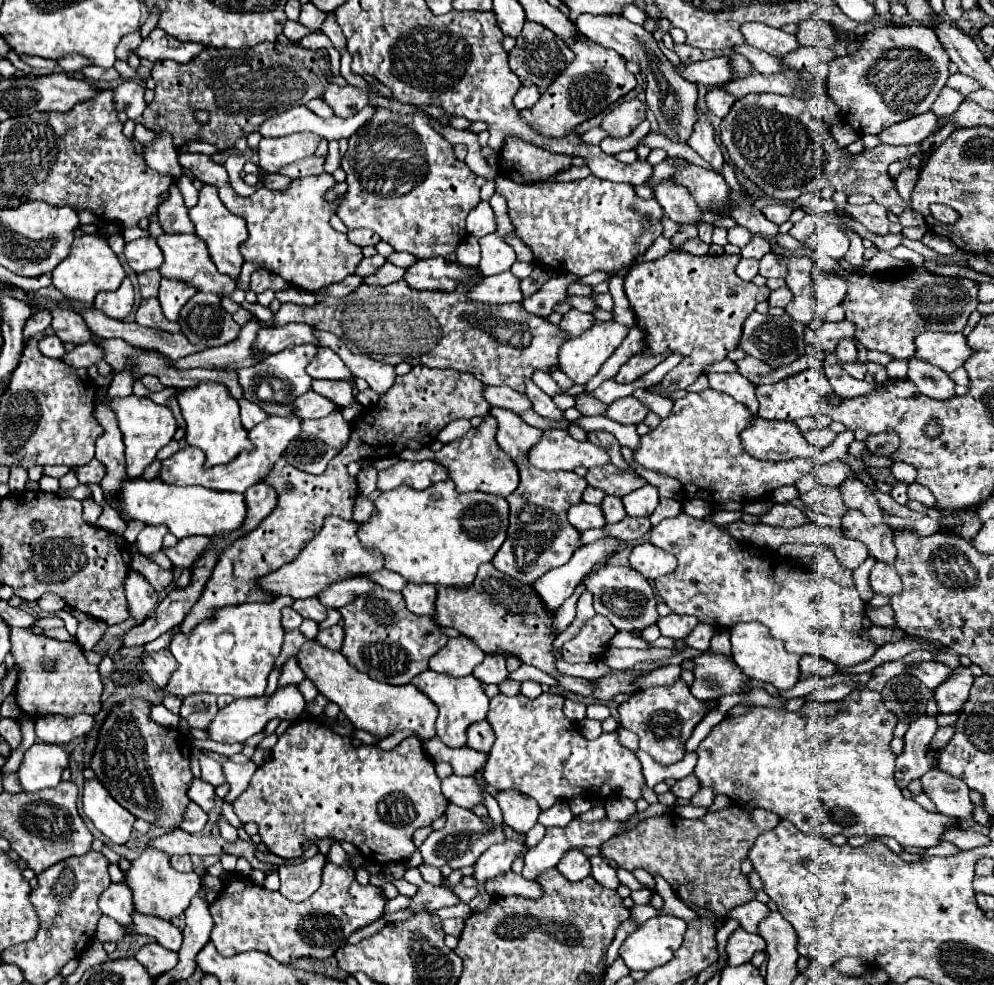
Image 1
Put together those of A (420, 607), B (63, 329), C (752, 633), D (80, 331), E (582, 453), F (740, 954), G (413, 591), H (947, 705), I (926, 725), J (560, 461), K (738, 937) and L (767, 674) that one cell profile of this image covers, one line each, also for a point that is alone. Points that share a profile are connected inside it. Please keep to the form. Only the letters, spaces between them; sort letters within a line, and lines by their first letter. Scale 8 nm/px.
A G
B D
C L
E J
F K
H
I

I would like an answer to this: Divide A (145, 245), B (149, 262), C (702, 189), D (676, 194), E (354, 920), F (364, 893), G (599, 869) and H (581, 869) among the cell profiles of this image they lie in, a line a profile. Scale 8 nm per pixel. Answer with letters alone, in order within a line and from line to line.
A B
C
D
E F
G
H

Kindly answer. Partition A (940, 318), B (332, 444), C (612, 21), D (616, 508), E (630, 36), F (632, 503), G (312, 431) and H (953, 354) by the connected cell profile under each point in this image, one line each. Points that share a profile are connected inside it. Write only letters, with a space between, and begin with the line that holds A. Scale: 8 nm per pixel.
A
B G
C E
D
F
H

